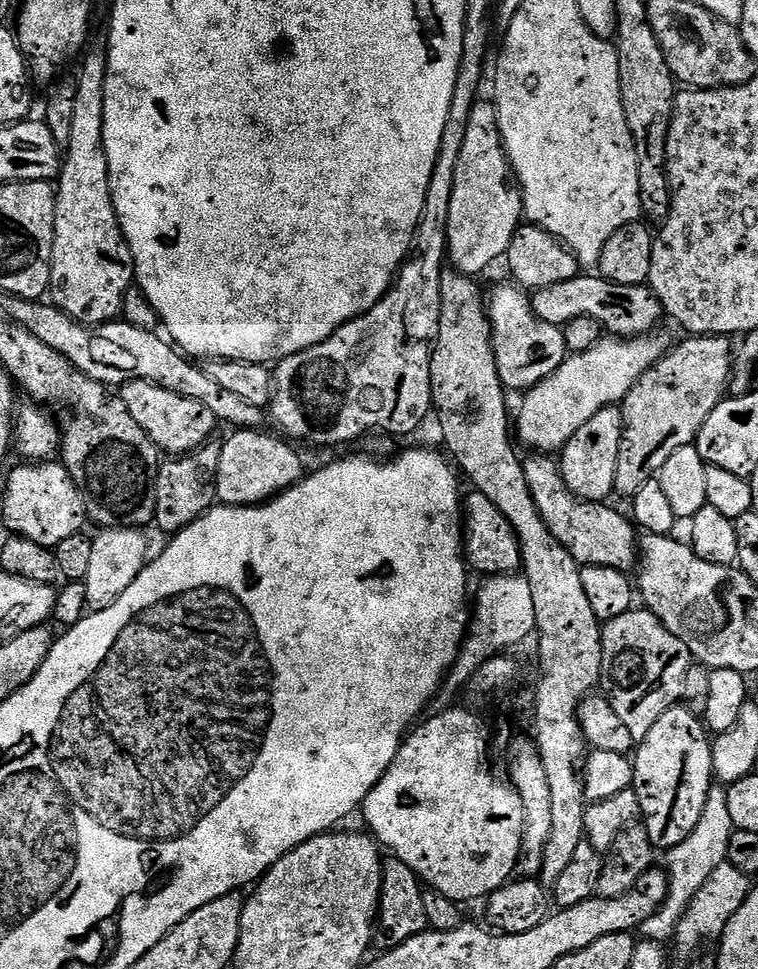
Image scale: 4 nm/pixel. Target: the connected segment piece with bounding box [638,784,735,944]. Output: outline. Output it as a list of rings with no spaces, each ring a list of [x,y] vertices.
[[[714,784],[695,830],[684,842],[667,851],[666,870],[669,874],[667,898],[660,910],[640,925],[638,932],[645,941],[666,944],[666,941],[669,943],[675,937],[678,922],[689,908],[694,895],[702,888],[706,879],[710,878],[710,874],[727,861],[730,834],[733,831],[735,828],[730,817],[727,787]]]

